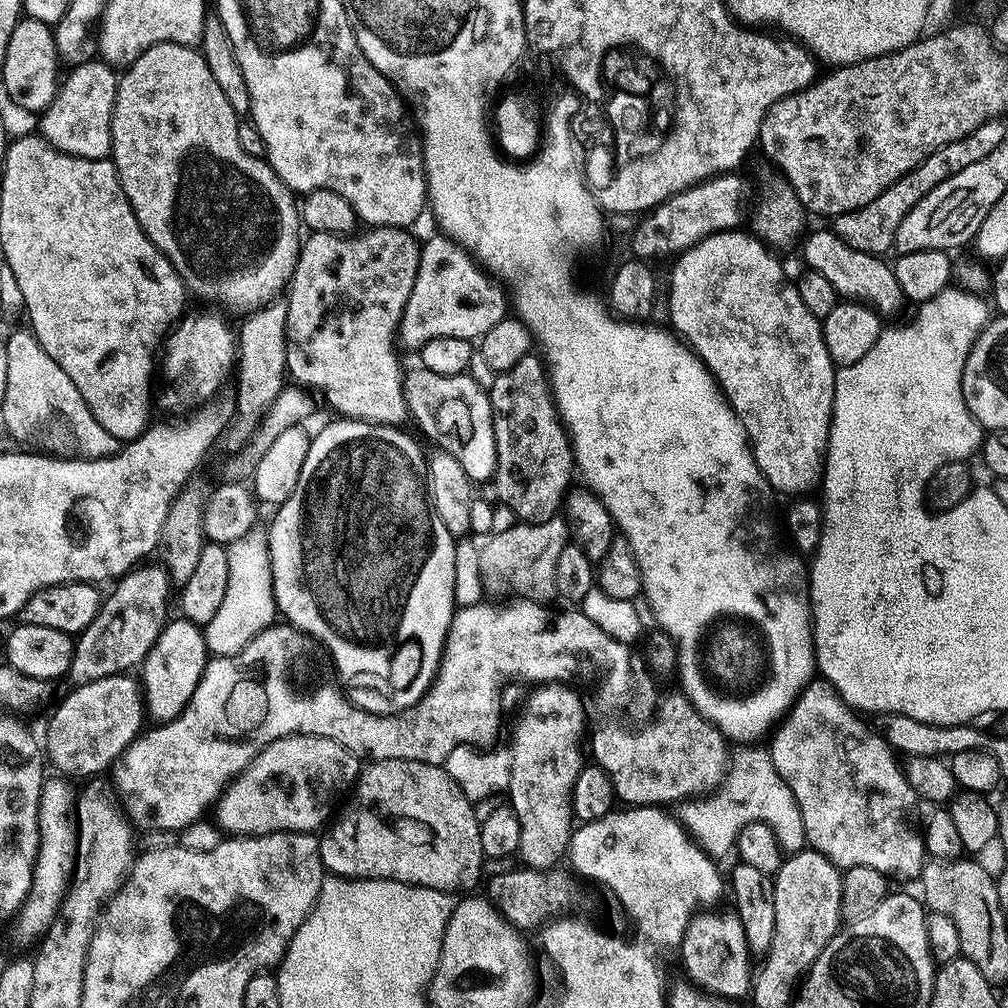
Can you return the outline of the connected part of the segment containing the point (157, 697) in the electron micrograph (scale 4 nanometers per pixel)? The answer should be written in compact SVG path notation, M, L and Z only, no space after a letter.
M183 618L169 619L142 665L142 696L146 701L147 715L151 719L153 716L156 722L176 719L190 702L209 659L210 653L204 641L201 625L191 624Z

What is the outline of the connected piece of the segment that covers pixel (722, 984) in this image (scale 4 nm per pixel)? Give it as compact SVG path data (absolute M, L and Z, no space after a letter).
M731 911L724 912L721 916L715 916L708 912L705 916L701 914L693 915L688 921L688 929L684 931L684 941L678 946L678 952L684 959L684 968L688 971L688 976L695 987L721 998L737 998L736 996L747 997L750 992L750 972L748 976L748 943L746 934L742 930L742 922Z

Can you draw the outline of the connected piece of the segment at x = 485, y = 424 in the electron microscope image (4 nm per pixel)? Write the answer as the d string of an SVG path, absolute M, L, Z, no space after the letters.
M415 366L403 373L404 401L408 404L410 416L433 440L439 451L448 453L466 470L473 482L491 481L496 475L496 443L492 425L492 402L489 393L472 377L443 376L434 370Z

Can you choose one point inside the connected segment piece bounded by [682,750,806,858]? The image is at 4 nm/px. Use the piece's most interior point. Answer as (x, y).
(753, 791)

